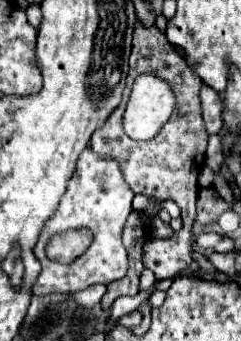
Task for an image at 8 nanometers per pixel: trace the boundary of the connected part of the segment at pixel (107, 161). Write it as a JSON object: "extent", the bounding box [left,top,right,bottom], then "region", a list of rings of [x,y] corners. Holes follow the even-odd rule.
{"extent":[32,147,134,295],"region":[[[90,147],[82,151],[82,157],[78,159],[76,171],[66,187],[66,193],[60,199],[60,205],[50,217],[40,233],[40,239],[34,247],[36,259],[42,263],[42,271],[38,279],[32,283],[32,295],[48,295],[48,293],[74,293],[82,291],[96,283],[112,283],[116,279],[122,279],[128,271],[128,257],[126,249],[122,245],[122,227],[132,211],[132,199],[134,191],[124,181],[122,169],[116,159],[108,155],[98,155]],[[86,203],[86,207],[84,207]],[[72,227],[88,227],[94,233],[94,241],[90,249],[72,265],[54,263],[46,257],[44,247],[48,239],[56,233],[62,233]]]}

